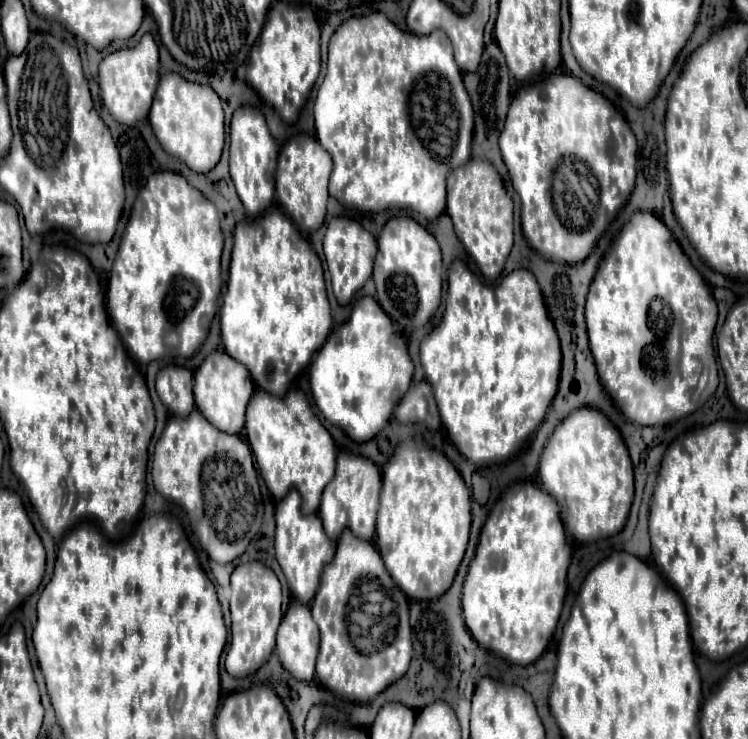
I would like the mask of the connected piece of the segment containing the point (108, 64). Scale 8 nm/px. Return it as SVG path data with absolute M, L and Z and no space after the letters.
M144 34L134 48L120 48L102 58L98 66L98 84L106 110L120 124L134 126L148 116L154 90L158 86L158 48L152 34Z

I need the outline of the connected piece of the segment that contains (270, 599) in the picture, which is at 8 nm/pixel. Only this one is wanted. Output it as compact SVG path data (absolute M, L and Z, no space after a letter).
M244 562L238 564L232 572L232 596L230 596L230 612L232 612L232 640L226 654L226 670L228 674L242 678L246 674L256 672L274 650L276 630L282 620L282 592L280 580L272 568L262 562Z

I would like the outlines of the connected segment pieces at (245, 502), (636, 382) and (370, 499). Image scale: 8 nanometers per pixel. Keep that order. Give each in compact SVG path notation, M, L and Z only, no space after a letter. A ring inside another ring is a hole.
M198 410L186 418L170 416L154 448L152 480L162 496L172 498L188 512L192 532L216 562L238 558L260 530L262 496L252 450L242 436L212 428Z
M636 212L624 228L620 230L618 238L614 240L612 248L604 254L600 268L592 280L592 288L586 300L586 326L590 336L590 350L598 368L598 376L614 404L622 410L622 414L634 424L670 424L678 418L698 410L718 388L718 368L714 360L714 328L718 322L718 304L712 296L710 286L700 276L700 272L692 266L690 258L682 252L682 248L672 238L668 226L652 212ZM654 298L662 298L672 308L672 324L666 332L666 362L668 374L666 380L654 380L644 372L640 366L642 352L652 344L652 328L648 326L648 308ZM702 376L706 380L702 384Z
M342 450L336 458L336 474L330 484L324 488L322 502L318 508L318 516L322 518L324 530L330 540L338 540L344 528L350 528L354 536L362 540L372 540L376 526L376 510L378 510L378 494L380 494L382 478L378 466L364 456Z

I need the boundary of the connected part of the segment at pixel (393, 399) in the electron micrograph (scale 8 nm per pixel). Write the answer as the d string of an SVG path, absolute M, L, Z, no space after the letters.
M364 296L354 304L350 318L344 324L340 324L336 330L332 330L332 334L324 342L324 348L316 352L310 364L310 388L312 388L314 402L318 410L324 414L324 418L340 426L352 440L362 442L374 438L390 420L392 410L396 408L396 404L402 400L402 396L410 386L412 372L414 372L414 364L410 360L404 336L394 328L392 320L384 316L380 304L376 304L372 296Z

